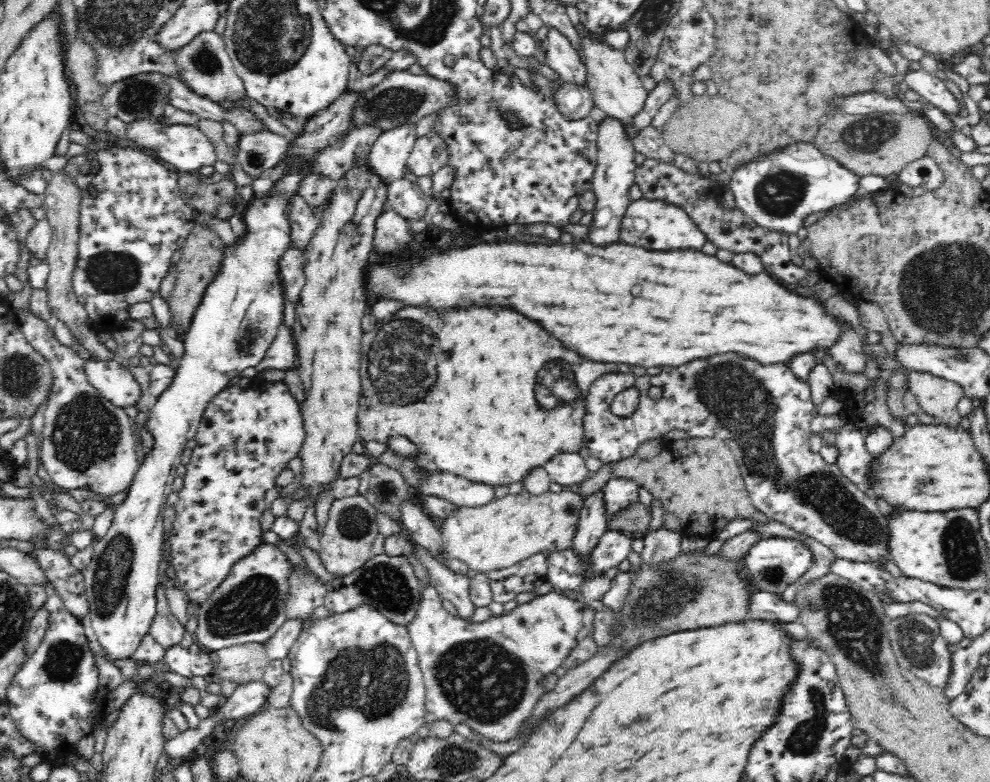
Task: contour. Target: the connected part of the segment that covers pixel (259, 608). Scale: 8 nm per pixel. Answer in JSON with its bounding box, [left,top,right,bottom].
[194,543,287,650]

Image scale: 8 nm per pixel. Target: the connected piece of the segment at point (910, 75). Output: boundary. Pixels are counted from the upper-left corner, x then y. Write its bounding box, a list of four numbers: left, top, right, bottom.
[902,67,958,114]

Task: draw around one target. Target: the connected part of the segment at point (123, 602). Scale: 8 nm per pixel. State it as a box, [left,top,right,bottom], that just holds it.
[83,174,303,662]

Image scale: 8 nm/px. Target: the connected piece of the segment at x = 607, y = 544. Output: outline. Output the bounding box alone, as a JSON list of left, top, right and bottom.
[545,530,632,592]

